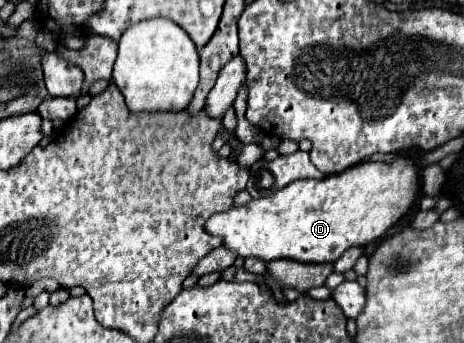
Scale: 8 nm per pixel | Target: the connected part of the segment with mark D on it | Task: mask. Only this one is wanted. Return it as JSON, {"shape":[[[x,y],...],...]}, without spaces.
{"shape":[[[398,159],[392,165],[386,163],[360,163],[354,169],[330,175],[326,179],[302,179],[290,183],[286,189],[272,197],[252,199],[246,205],[232,207],[224,213],[216,213],[206,221],[204,229],[210,235],[222,239],[222,245],[236,253],[236,257],[256,257],[262,261],[292,259],[300,263],[334,263],[338,257],[354,247],[368,245],[380,239],[414,203],[418,193],[418,173],[410,159]]]}

